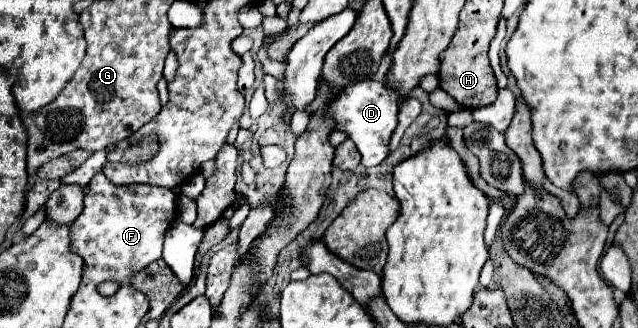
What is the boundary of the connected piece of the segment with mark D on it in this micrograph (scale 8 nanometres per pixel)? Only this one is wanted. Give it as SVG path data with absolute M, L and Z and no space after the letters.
M362 80L356 84L346 86L338 98L330 104L326 120L334 120L336 130L348 134L348 138L356 144L358 152L362 154L362 166L372 168L378 166L388 156L388 140L398 124L398 96L386 90L384 82Z

